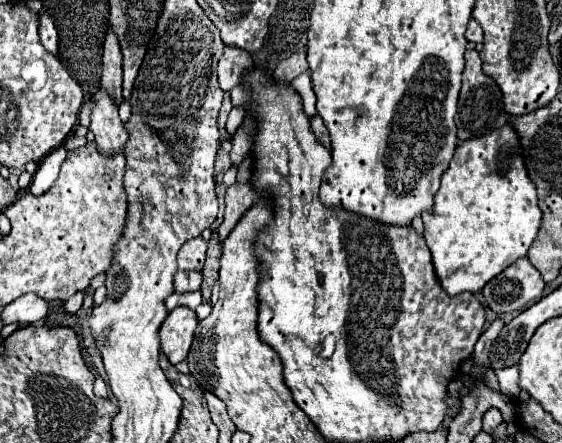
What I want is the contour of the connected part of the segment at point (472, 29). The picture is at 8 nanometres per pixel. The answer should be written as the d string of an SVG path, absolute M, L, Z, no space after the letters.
M470 18L470 22L468 22L466 38L468 38L470 42L476 42L476 44L482 42L482 28L480 28L480 24L478 24L474 18Z

